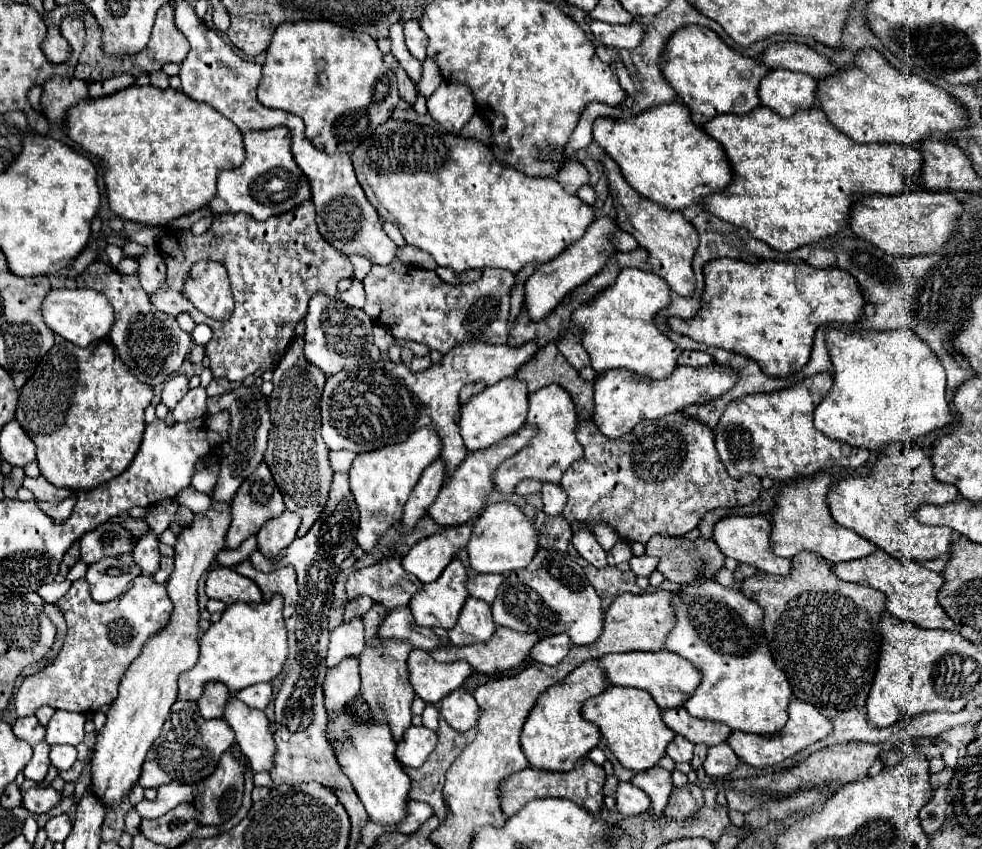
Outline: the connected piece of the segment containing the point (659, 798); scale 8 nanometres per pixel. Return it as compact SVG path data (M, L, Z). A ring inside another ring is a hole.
M659 765L647 769L647 771L639 771L635 773L635 777L631 779L639 789L643 789L649 799L651 799L651 807L655 809L657 815L657 826L663 827L666 823L664 818L664 809L667 805L667 799L673 791L673 781L671 781L671 773Z

